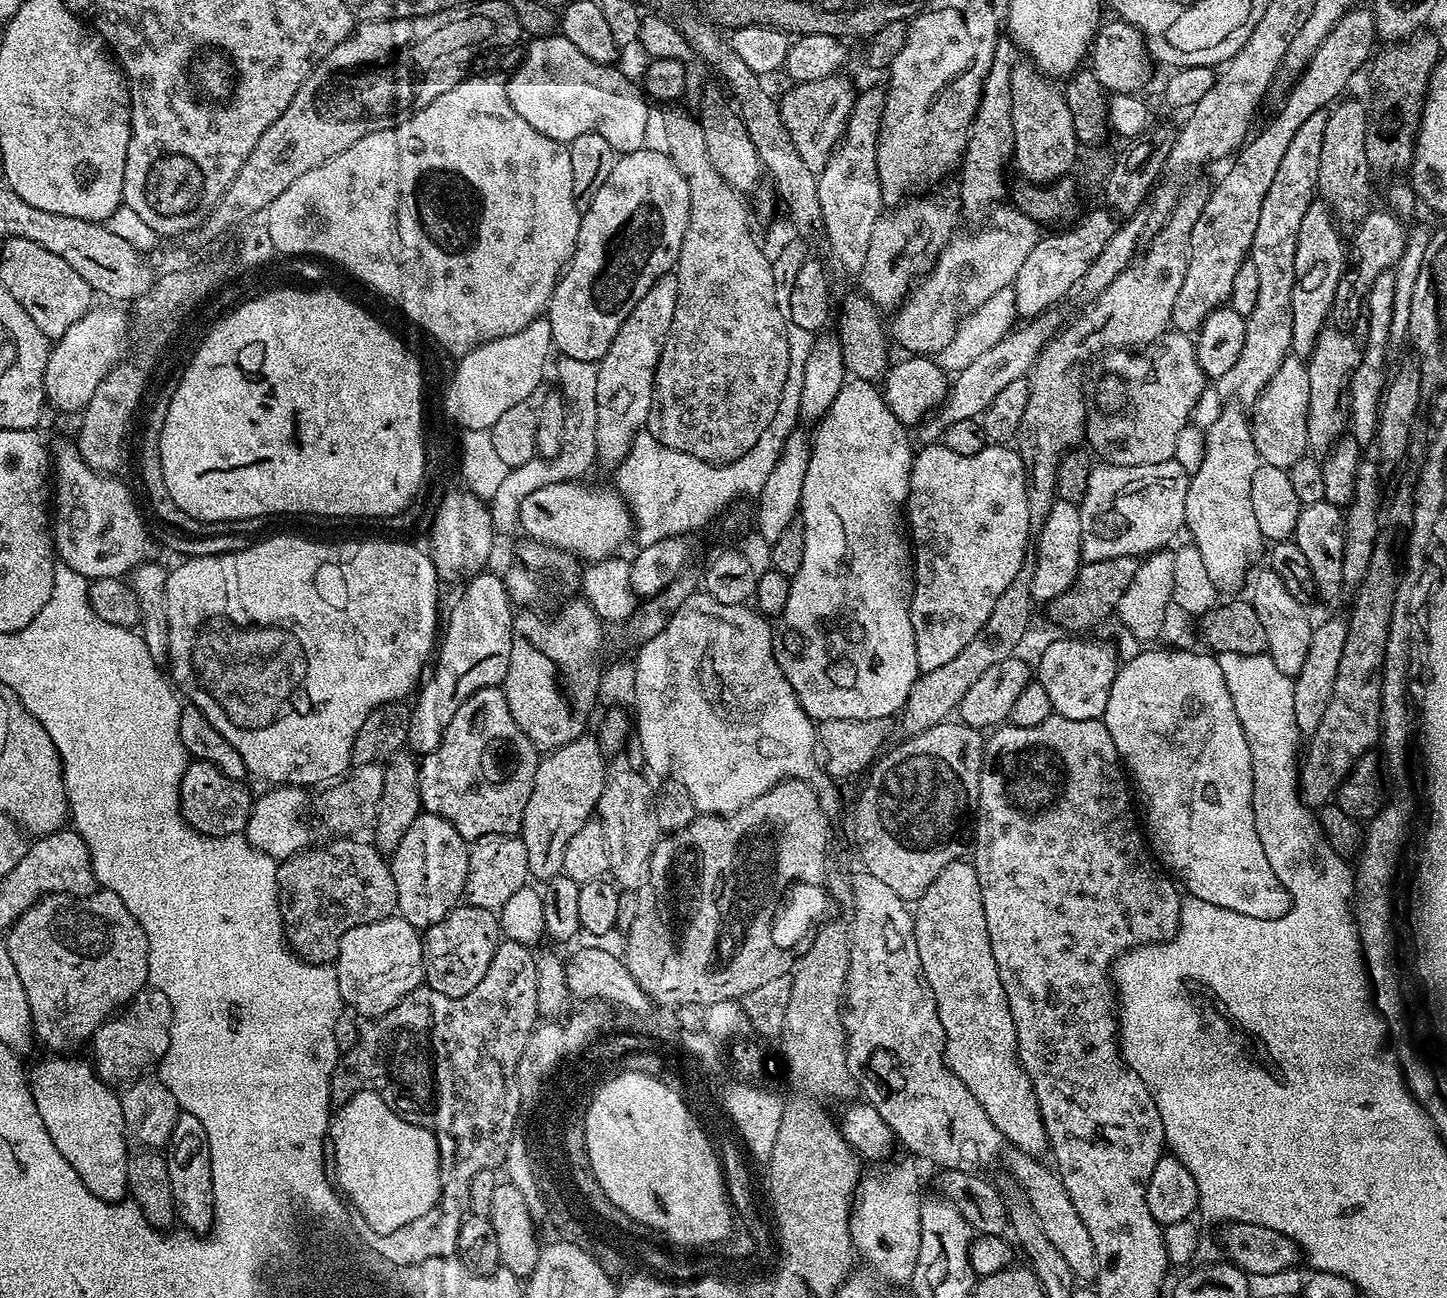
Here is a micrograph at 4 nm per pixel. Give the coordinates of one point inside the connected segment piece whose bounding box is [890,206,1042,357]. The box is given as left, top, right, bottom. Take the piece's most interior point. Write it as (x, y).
(973, 266)

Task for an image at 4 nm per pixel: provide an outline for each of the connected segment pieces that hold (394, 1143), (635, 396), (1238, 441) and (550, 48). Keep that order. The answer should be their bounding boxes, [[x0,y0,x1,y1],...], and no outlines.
[[330,1093,440,1232],[596,275,678,470],[1184,408,1266,594],[506,34,650,154]]

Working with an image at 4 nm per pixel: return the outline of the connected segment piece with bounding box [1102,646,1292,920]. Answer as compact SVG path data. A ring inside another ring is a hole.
M1164 646L1159 647L1153 652L1140 652L1133 660L1128 660L1125 664L1123 661L1117 667L1114 686L1110 686L1110 698L1106 698L1106 710L1102 717L1106 730L1110 730L1110 738L1114 738L1114 746L1118 750L1123 767L1134 785L1135 795L1138 800L1138 795L1140 795L1140 800L1144 803L1142 824L1146 829L1147 839L1154 852L1154 847L1156 847L1157 853L1155 852L1155 855L1158 857L1159 863L1181 885L1184 883L1188 887L1186 890L1188 896L1197 896L1202 898L1202 902L1210 902L1214 906L1222 906L1226 910L1234 910L1238 914L1246 914L1250 918L1272 920L1276 916L1286 914L1292 905L1292 899L1288 888L1282 886L1282 882L1278 882L1278 874L1274 874L1274 866L1270 866L1270 858L1266 858L1266 850L1262 850L1262 842L1258 838L1258 830L1254 826L1254 770L1250 758L1250 746L1246 742L1244 731L1238 722L1238 714L1234 710L1230 690L1226 690L1226 678L1222 674L1222 666L1218 666L1216 656L1207 651L1204 651L1205 653L1198 652L1199 650L1179 651L1169 650Z

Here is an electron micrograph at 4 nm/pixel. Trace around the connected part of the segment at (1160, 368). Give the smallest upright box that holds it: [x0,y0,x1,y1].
[1086,330,1206,466]

